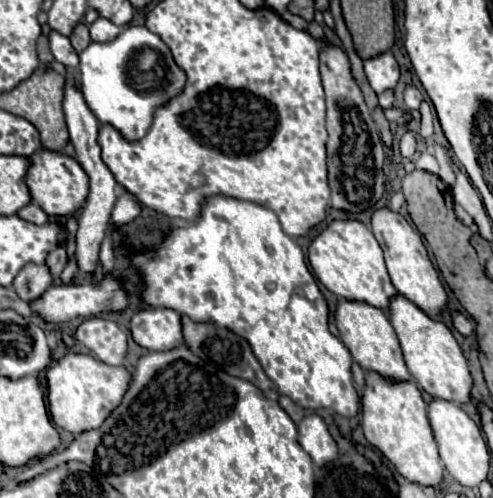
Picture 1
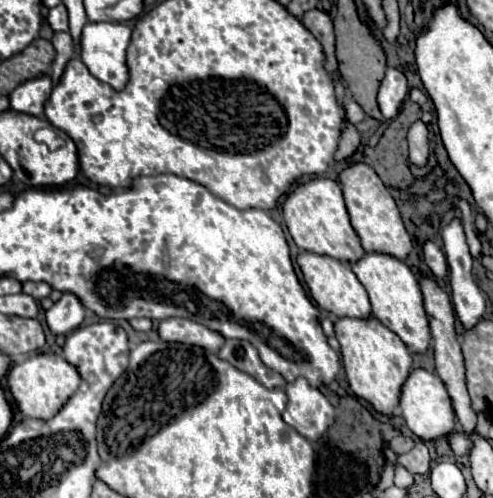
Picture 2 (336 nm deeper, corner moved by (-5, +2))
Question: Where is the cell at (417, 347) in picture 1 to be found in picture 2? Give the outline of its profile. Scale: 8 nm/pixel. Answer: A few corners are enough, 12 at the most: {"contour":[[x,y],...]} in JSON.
{"contour":[[406,262],[352,264],[372,314],[414,354],[430,348],[420,284]]}

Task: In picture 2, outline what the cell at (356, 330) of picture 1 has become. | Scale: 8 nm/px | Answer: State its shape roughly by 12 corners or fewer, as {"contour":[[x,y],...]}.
{"contour":[[310,252],[298,266],[316,304],[336,318],[372,318],[344,262]]}

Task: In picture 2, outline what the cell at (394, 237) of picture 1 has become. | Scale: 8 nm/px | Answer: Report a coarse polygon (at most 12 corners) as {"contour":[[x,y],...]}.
{"contour":[[340,174],[350,222],[366,252],[408,260],[412,238],[380,176]]}

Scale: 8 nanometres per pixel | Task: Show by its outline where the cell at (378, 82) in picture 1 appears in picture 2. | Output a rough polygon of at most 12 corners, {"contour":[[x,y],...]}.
{"contour":[[388,68],[378,106],[394,118],[408,94],[406,76]]}

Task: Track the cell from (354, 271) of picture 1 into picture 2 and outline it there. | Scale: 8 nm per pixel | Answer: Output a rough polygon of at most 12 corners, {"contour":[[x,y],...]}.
{"contour":[[316,178],[282,206],[304,252],[358,262],[366,254],[342,188]]}

